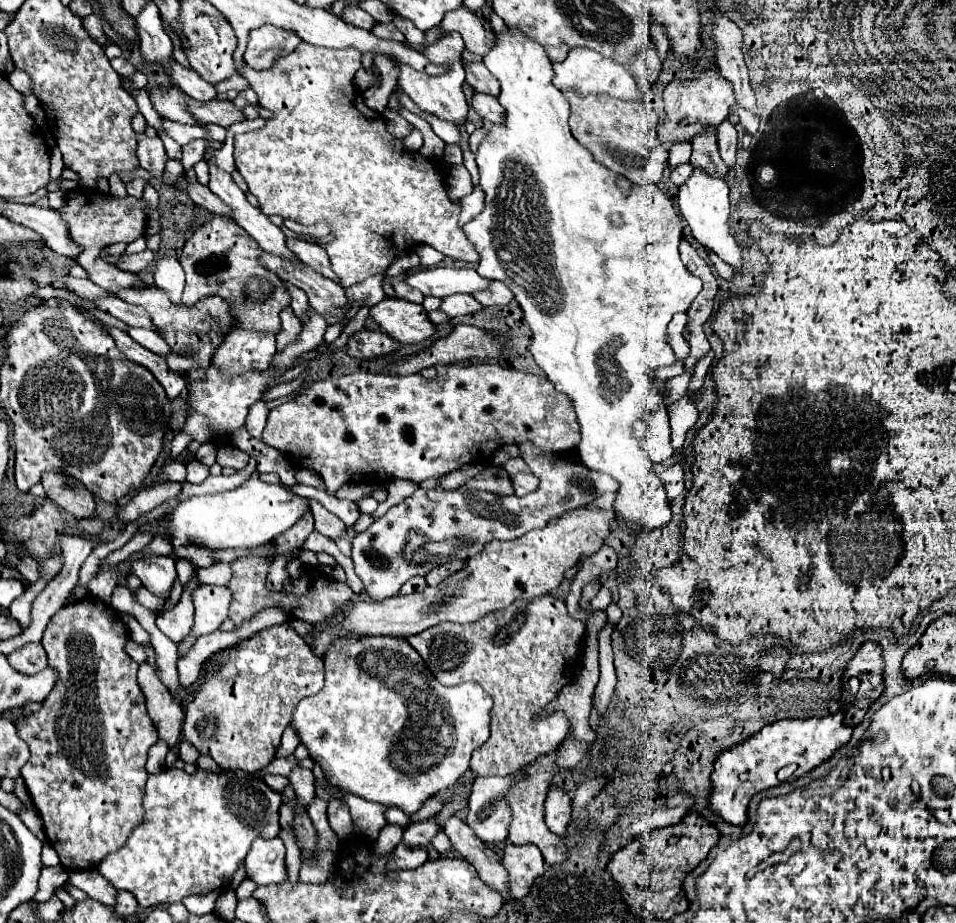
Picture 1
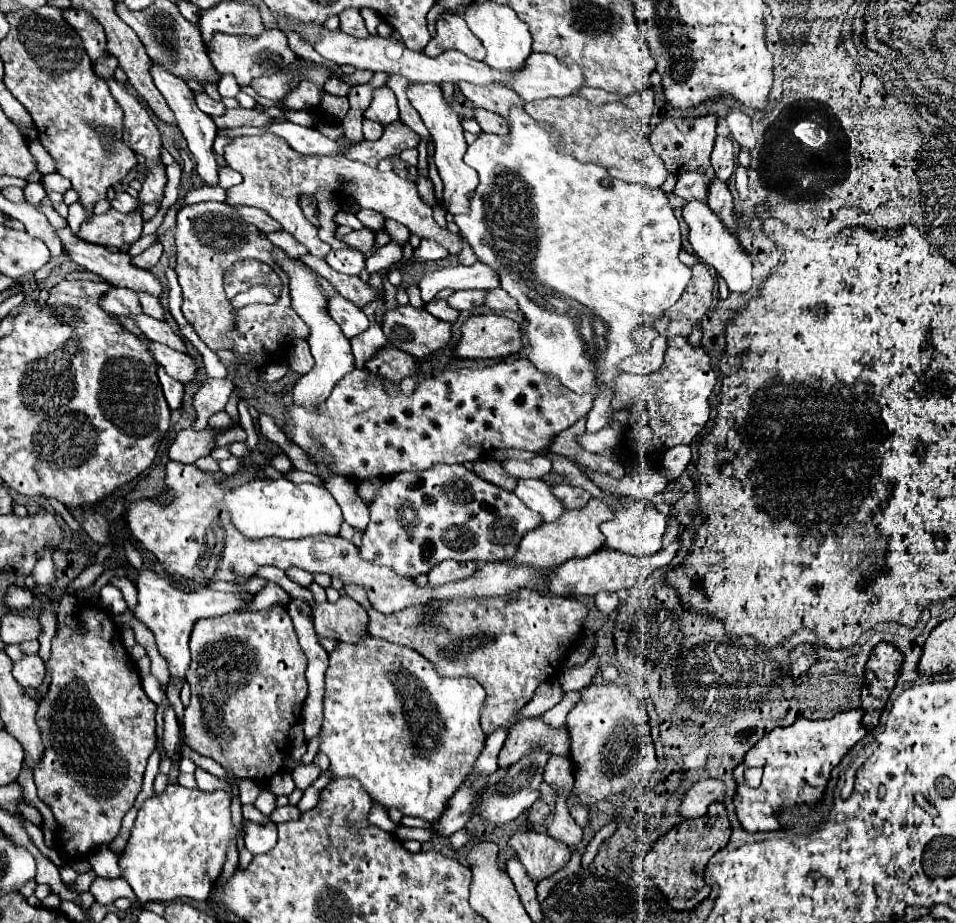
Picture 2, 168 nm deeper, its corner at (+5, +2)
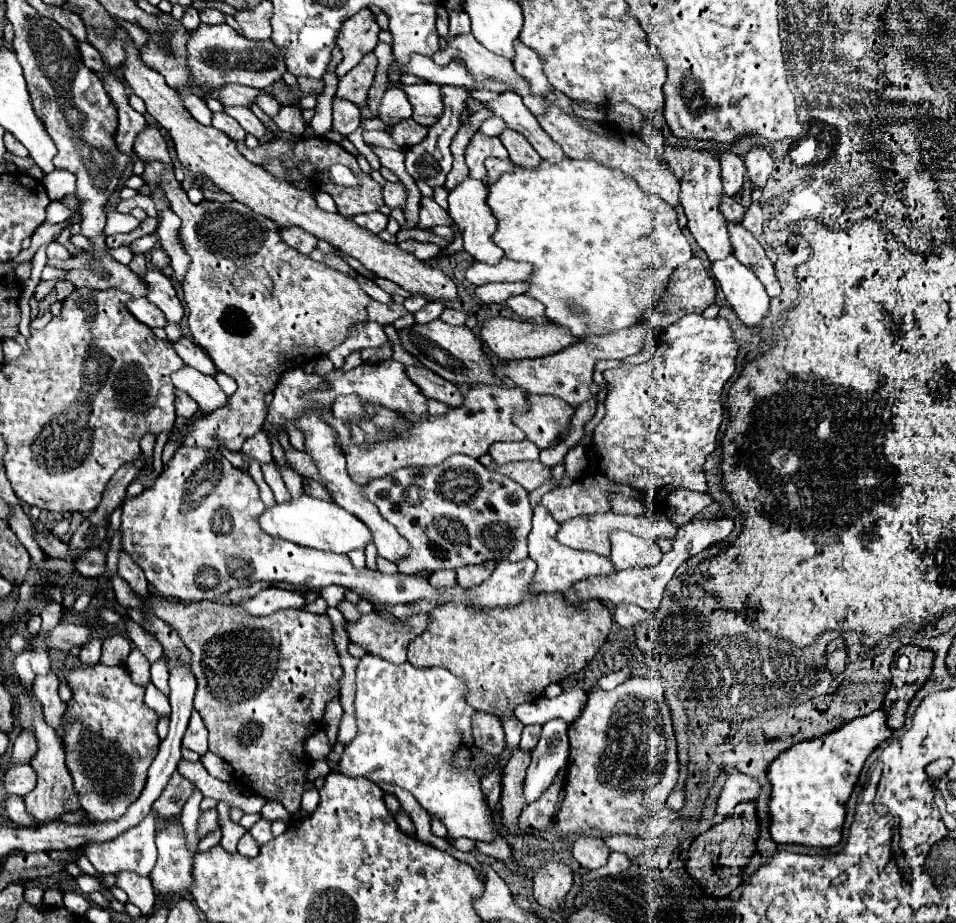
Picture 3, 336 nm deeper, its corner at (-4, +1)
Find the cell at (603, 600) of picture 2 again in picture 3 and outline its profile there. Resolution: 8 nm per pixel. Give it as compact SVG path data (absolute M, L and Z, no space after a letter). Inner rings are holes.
M622 602L622 606L614 608L614 620L620 626L626 626L626 628L632 628L632 626L636 626L638 622L642 622L646 618L648 618L646 610L638 608L638 606L632 606L632 604L626 604L626 602Z

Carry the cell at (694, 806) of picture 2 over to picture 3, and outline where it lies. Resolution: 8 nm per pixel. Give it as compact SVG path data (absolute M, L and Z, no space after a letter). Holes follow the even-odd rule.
M740 772L728 774L726 784L722 786L722 792L718 796L716 812L720 816L728 816L728 814L732 814L736 804L754 800L754 798L758 798L758 782L754 778L740 774Z

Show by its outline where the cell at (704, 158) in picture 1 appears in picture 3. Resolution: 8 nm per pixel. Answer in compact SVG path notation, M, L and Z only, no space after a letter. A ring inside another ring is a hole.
M726 222L728 226L728 234L730 234L730 242L734 248L734 256L748 266L766 286L768 296L778 296L780 290L780 282L774 276L774 268L764 252L764 248L760 246L760 242L754 238L752 232L748 232L742 222Z

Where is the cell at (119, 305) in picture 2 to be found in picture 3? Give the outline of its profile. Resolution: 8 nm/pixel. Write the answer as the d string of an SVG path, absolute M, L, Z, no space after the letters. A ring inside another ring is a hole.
M134 298L134 300L130 300L130 302L128 302L128 310L130 310L130 314L132 314L138 322L142 322L142 324L146 324L146 326L150 326L150 328L166 326L164 314L162 314L154 304L150 304L146 298Z

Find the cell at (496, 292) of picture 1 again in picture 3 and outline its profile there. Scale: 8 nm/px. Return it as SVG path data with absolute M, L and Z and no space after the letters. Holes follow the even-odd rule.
M512 296L506 300L506 304L522 318L532 320L532 318L542 318L544 316L544 306L528 296Z

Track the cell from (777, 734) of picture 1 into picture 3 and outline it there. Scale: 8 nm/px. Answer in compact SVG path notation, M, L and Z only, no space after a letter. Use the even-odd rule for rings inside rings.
M874 710L864 718L854 718L846 722L842 728L836 728L820 738L812 738L808 742L800 742L778 754L776 762L768 766L768 782L772 786L768 812L770 812L770 836L776 844L802 844L802 846L818 846L828 848L840 842L842 824L846 816L846 802L850 792L858 780L864 760L870 752L884 742L892 730L886 726L886 714L882 710Z

